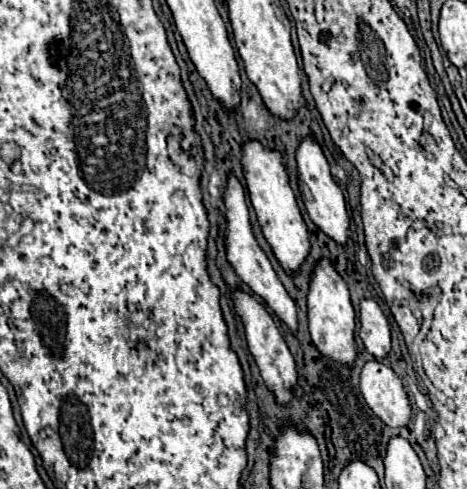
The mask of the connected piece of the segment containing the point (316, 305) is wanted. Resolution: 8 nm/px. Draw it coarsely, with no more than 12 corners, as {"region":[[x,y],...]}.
{"region":[[320,259],[308,291],[316,349],[352,369],[356,313],[344,279]]}

